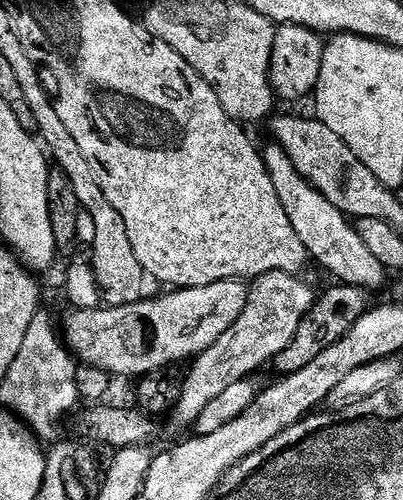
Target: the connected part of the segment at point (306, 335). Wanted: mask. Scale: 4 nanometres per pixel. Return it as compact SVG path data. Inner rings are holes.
M333 284L322 298L320 295L314 301L307 316L303 316L291 344L287 344L287 348L283 348L283 352L277 354L275 367L277 366L278 371L276 373L284 376L299 372L299 368L307 368L307 364L311 364L311 360L319 357L325 349L331 348L331 344L339 344L339 340L343 340L343 336L351 332L355 320L359 320L359 316L363 316L365 311L370 309L369 298L370 295L358 286Z

